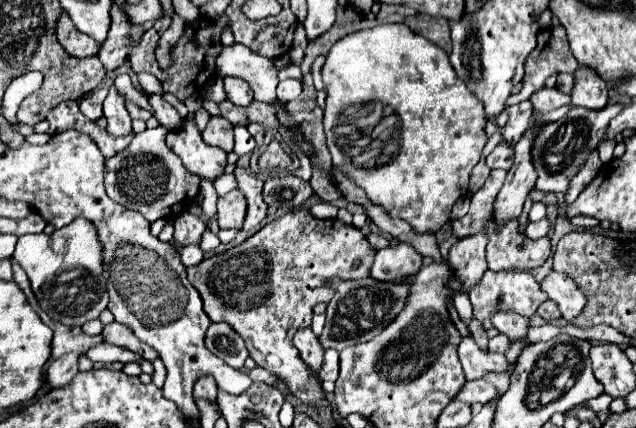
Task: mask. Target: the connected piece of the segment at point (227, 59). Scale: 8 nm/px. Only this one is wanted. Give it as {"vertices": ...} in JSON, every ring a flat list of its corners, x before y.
{"vertices":[[241,44,225,46,221,50,221,54,217,56,219,76,243,78,251,86,257,102,267,102,267,104,279,102,275,94,275,88,279,84,275,62,257,52,243,52,243,50,245,48]]}

